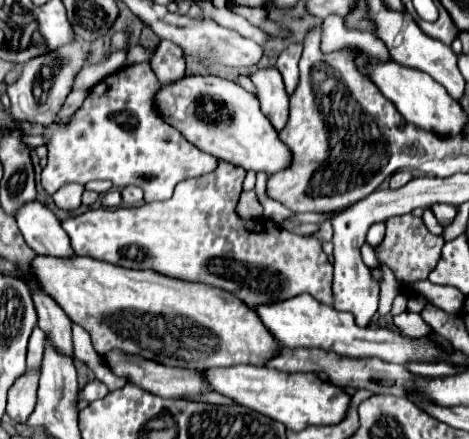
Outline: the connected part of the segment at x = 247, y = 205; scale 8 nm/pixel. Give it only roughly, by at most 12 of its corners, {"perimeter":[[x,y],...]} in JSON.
{"perimeter":[[254,190],[240,194],[236,214],[242,220],[262,216]]}

